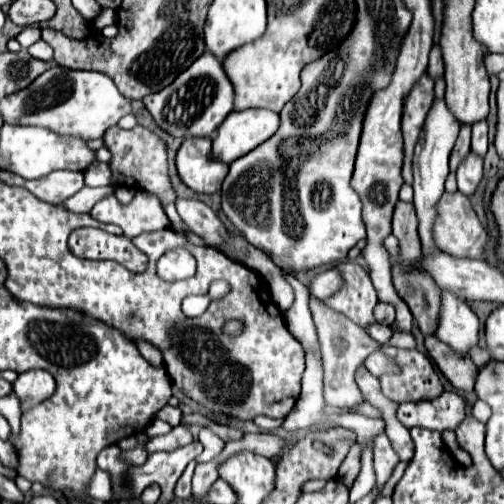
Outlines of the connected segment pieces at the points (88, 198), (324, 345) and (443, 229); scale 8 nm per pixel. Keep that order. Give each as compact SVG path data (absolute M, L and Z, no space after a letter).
M87 187L87 191L79 191L79 195L73 195L71 199L67 199L63 203L63 207L67 207L67 211L71 211L71 213L91 213L93 205L99 199L107 197L109 193L113 193L111 187L97 187L97 189Z
M311 299L309 307L311 307L311 313L313 313L313 321L315 321L315 327L317 327L317 335L319 335L319 343L321 343L321 353L323 353L325 401L327 401L327 405L333 405L333 407L347 409L347 411L355 413L355 409L361 403L365 403L365 397L363 397L361 389L357 387L353 373L369 357L369 353L373 353L381 345L375 343L359 325L351 323L341 313L331 311L327 305L323 305L323 301Z
M445 193L437 205L439 217L433 225L433 235L437 241L437 247L453 257L469 257L469 259L485 259L485 245L489 241L489 235L485 227L481 225L473 205L465 195L457 193Z

